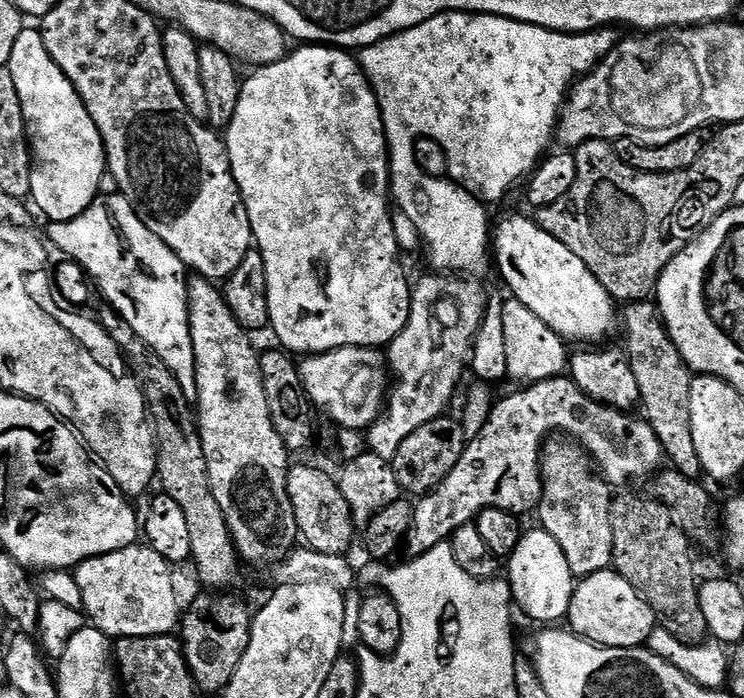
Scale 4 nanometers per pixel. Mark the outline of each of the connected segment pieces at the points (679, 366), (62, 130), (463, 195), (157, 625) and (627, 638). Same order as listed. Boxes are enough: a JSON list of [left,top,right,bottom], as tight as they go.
[[618,299,702,480],[7,26,106,224],[359,12,610,276],[74,542,182,638],[566,570,658,648]]

